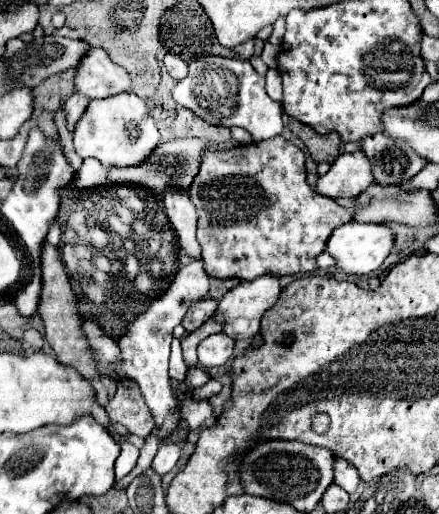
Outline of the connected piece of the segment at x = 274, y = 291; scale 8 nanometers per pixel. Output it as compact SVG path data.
M266 273L266 275L262 275L262 277L254 279L254 281L240 281L240 285L236 285L234 289L230 289L222 297L222 301L218 305L218 311L216 311L216 319L224 323L224 331L232 339L240 341L240 339L250 339L254 335L260 335L262 313L266 309L270 309L278 301L278 297L282 293L282 287L280 287L278 279L280 277L274 275L274 273Z

